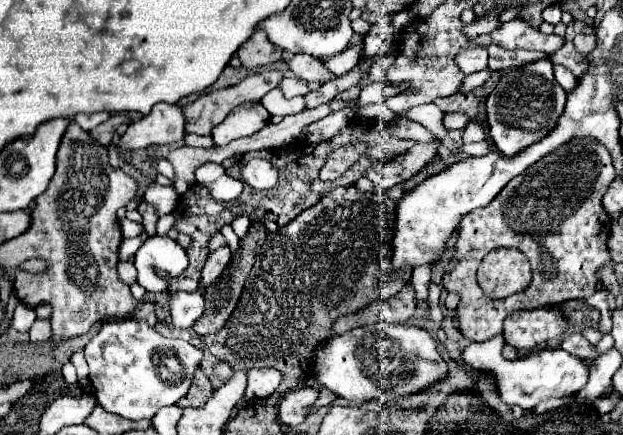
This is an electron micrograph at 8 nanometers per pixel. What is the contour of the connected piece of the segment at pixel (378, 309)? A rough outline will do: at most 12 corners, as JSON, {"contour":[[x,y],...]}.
{"contour":[[408,282],[396,296],[376,300],[332,324],[336,334],[376,322],[406,322],[416,312]]}

